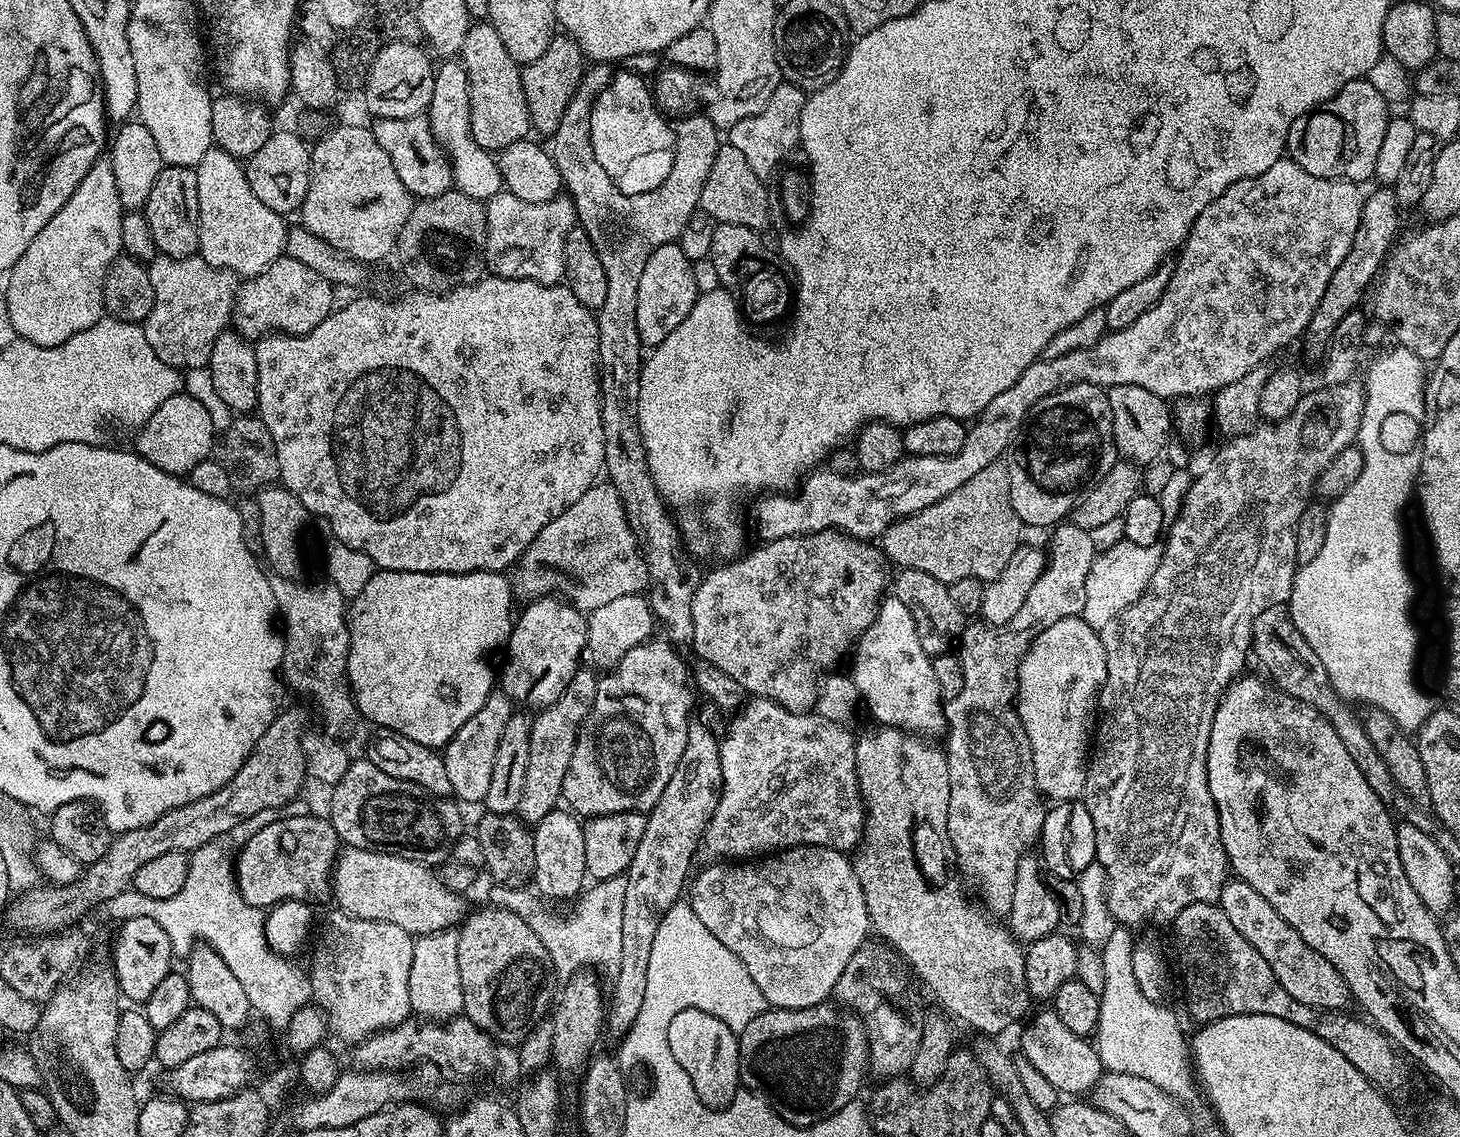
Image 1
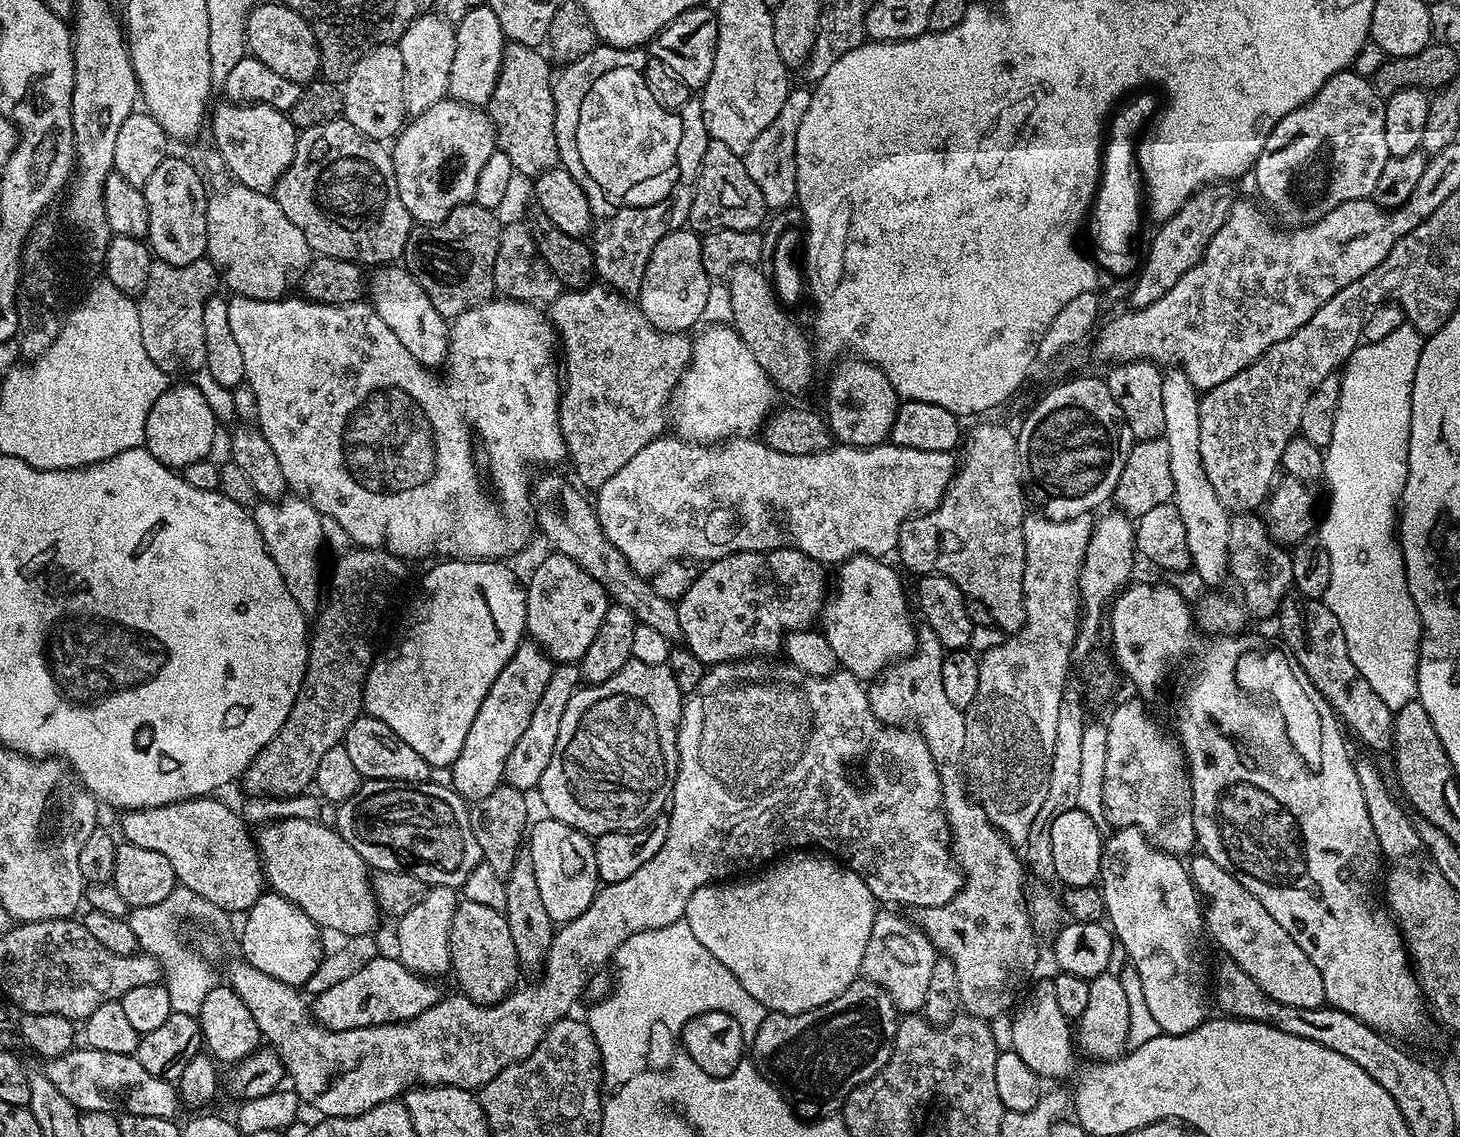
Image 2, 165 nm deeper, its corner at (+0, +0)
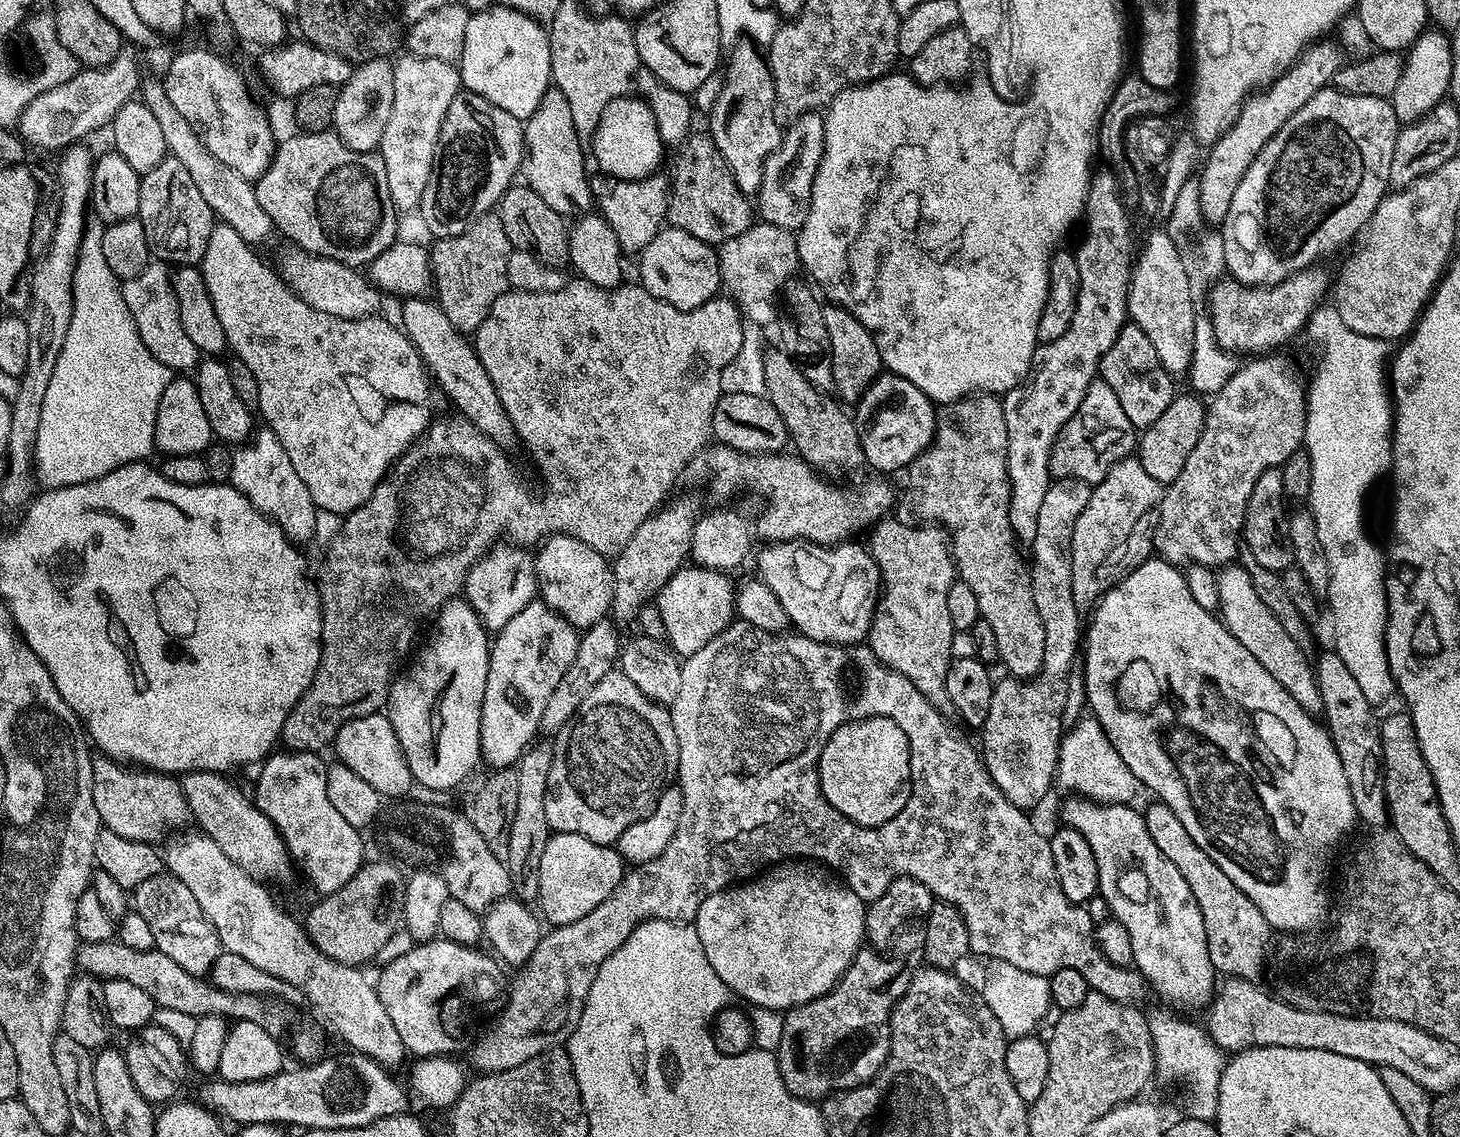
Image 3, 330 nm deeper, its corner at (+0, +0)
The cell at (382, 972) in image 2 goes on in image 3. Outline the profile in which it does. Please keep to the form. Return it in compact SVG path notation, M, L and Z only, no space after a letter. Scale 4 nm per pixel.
M443 938L425 940L413 943L412 949L402 954L402 958L394 958L394 962L379 969L376 993L398 1029L398 1038L411 1055L413 1052L413 1057L456 1054L460 1047L463 1049L469 1043L476 1019L496 999L501 999L501 965L487 951L480 950L471 944Z

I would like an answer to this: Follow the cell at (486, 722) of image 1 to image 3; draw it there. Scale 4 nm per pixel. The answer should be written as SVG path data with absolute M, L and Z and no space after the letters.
M543 602L527 604L502 630L495 633L488 654L488 673L486 674L486 694L482 698L482 718L480 719L480 754L483 763L489 769L510 768L520 761L520 756L537 739L540 732L542 714L550 694L554 694L562 674L570 670L570 662L578 654L581 633L572 627L566 618L562 618L550 606Z

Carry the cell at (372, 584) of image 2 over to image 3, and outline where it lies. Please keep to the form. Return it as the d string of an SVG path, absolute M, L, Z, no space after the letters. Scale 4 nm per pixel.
M583 278L569 279L562 290L549 292L518 292L509 290L502 293L490 306L490 314L478 326L474 333L474 347L486 374L496 383L498 398L502 398L502 406L512 423L513 433L528 443L528 452L536 459L540 467L540 476L544 479L545 492L541 496L532 496L530 489L524 485L522 477L516 473L514 465L508 461L497 441L491 440L486 434L479 432L469 420L433 419L423 436L396 461L388 470L387 476L370 494L370 498L362 506L344 516L342 530L338 530L338 538L326 546L328 552L320 564L318 587L320 590L320 609L322 610L322 638L320 639L320 665L314 674L314 682L302 694L302 698L290 710L280 735L285 749L294 752L323 753L323 748L335 741L338 730L346 722L354 718L362 718L366 714L381 711L387 705L388 691L392 681L401 671L400 663L404 655L412 648L412 639L420 628L423 620L431 621L449 600L459 597L464 587L464 579L476 565L476 561L485 555L501 539L500 532L505 532L509 541L520 546L536 546L553 534L577 536L586 546L598 550L598 554L615 558L626 547L626 542L634 538L634 530L646 522L646 518L657 511L669 499L668 491L676 484L676 479L684 467L692 459L699 457L705 451L706 445L713 439L712 419L714 406L722 395L722 370L742 350L746 335L746 321L737 307L735 300L727 295L717 295L715 300L706 302L694 310L678 310L670 306L670 302L662 302L654 298L639 283L621 283L619 288L603 288L594 286Z

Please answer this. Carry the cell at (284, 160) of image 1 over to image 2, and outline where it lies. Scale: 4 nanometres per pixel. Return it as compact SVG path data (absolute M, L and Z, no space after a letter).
M223 103L210 112L214 151L220 155L221 165L232 171L231 179L235 183L271 193L278 178L282 178L290 162L294 162L298 130L292 124L291 115L265 104Z

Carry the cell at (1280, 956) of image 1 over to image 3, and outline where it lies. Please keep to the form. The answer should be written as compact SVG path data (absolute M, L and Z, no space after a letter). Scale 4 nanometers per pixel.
M1152 802L1148 809L1143 809L1142 815L1146 830L1150 830L1150 838L1154 838L1154 846L1158 846L1158 850L1162 850L1162 854L1166 854L1170 862L1174 862L1174 867L1181 872L1182 878L1186 878L1190 894L1194 894L1194 902L1198 902L1198 910L1202 910L1202 922L1206 926L1206 946L1213 969L1220 974L1225 972L1223 975L1228 978L1259 981L1259 976L1264 972L1264 959L1267 956L1269 959L1270 945L1274 940L1274 929L1266 922L1266 918L1262 918L1262 910L1258 910L1258 906L1254 906L1254 902L1250 902L1250 898L1246 898L1246 894L1242 894L1242 890L1238 890L1238 886L1230 882L1230 877L1222 874L1214 858L1210 858L1210 854L1206 854L1206 850L1202 850L1198 842L1194 842L1194 838L1190 838L1186 826L1178 822L1178 817L1174 810L1170 810L1170 806Z

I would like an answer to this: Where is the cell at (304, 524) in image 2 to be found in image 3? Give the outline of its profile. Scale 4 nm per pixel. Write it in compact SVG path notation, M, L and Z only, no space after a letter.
M267 426L261 427L259 432L260 429L232 452L229 481L263 516L269 516L289 540L311 541L317 507L310 498L310 490L306 490L306 482L298 478L298 470L294 470L286 450L282 450L282 442L278 442L275 434Z

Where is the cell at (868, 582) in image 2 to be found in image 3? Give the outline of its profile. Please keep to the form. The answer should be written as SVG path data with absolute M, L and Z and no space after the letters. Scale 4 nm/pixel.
M782 540L769 543L755 557L760 567L759 579L770 590L774 590L778 602L786 610L789 623L799 635L826 642L827 644L859 644L867 637L872 628L872 619L876 617L876 606L880 603L882 585L880 571L874 562L871 551L857 542L826 545L812 544L809 540Z

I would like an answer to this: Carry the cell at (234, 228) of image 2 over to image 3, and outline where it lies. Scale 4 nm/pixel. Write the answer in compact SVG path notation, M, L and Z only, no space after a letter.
M303 250L291 251L281 258L278 271L285 284L296 291L298 298L302 298L302 302L309 304L314 310L322 310L322 314L347 320L363 320L365 316L374 316L381 311L381 293L363 271L325 256L313 256Z

